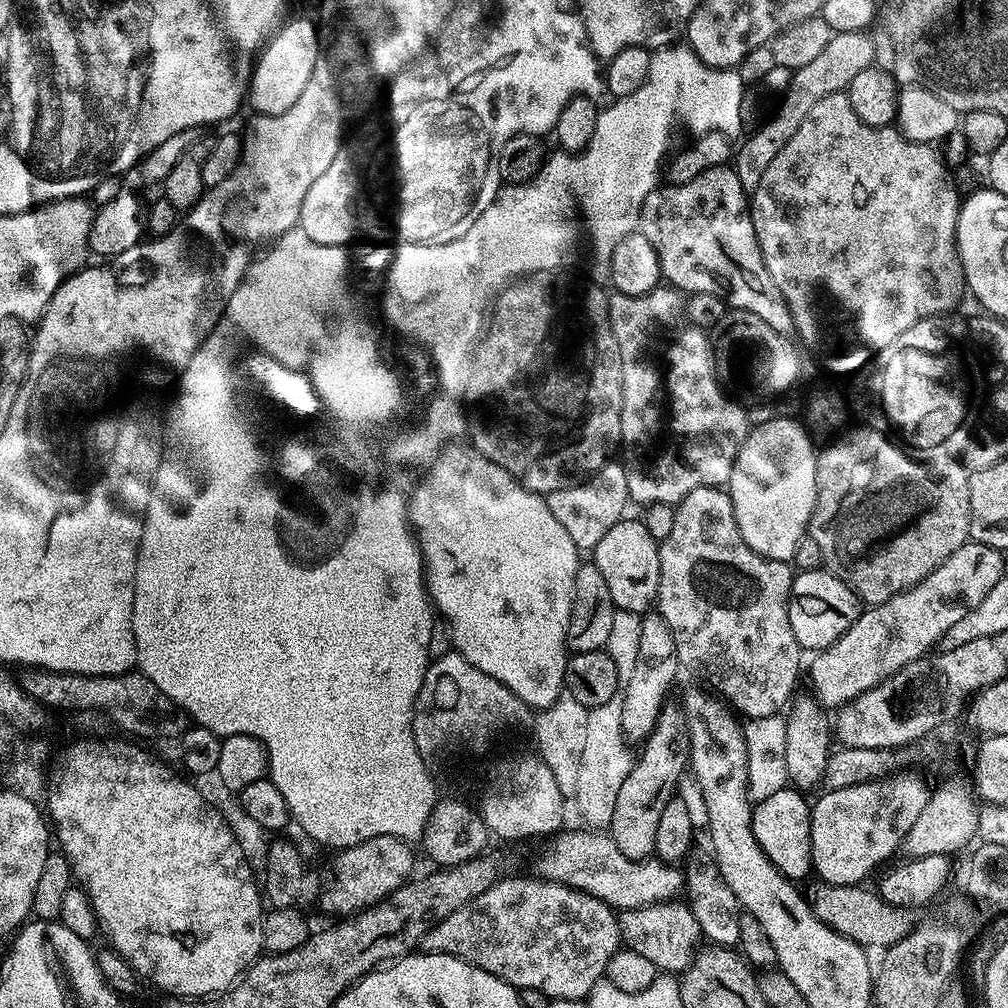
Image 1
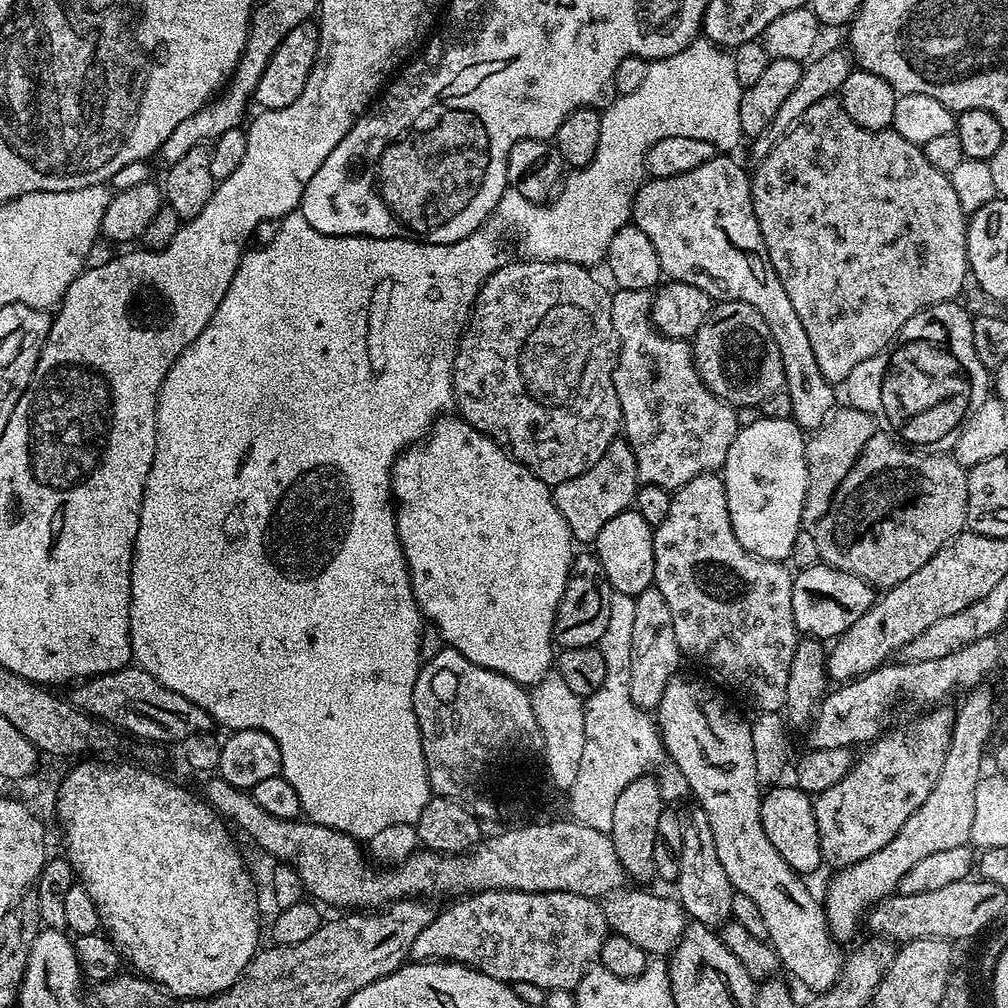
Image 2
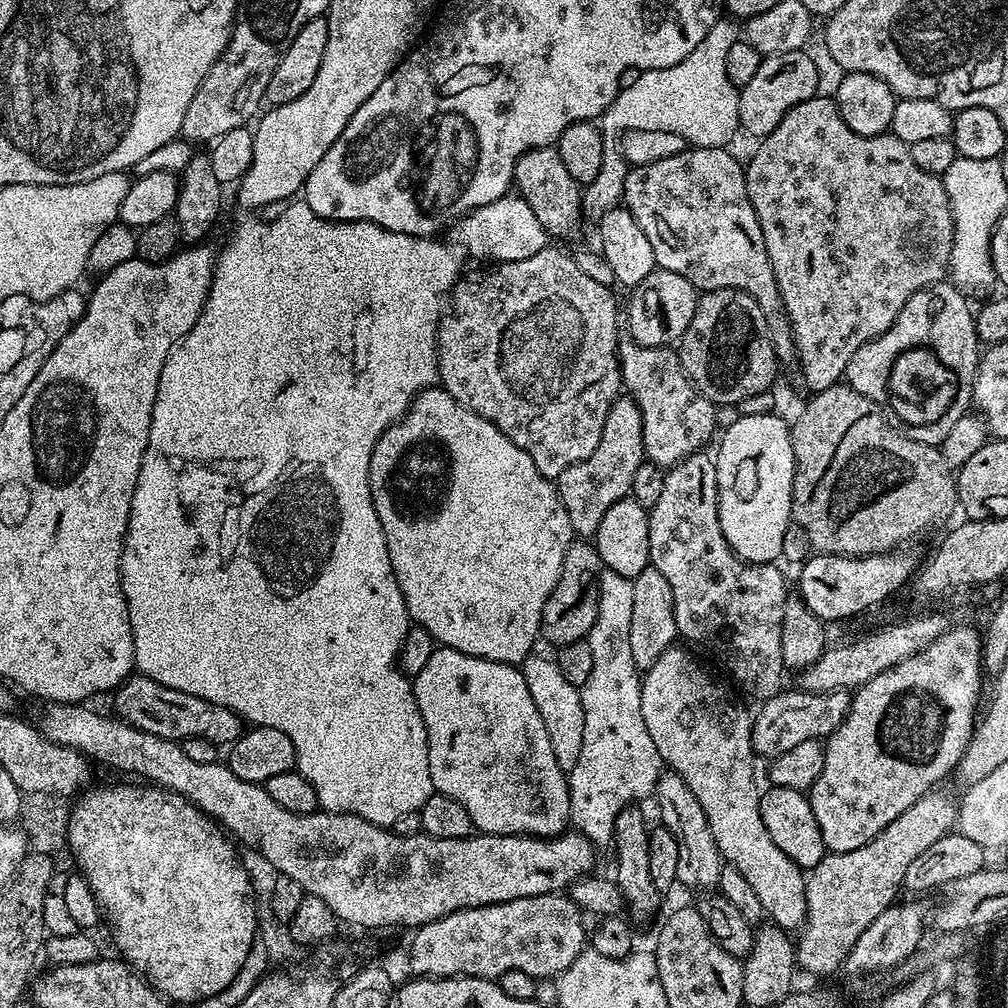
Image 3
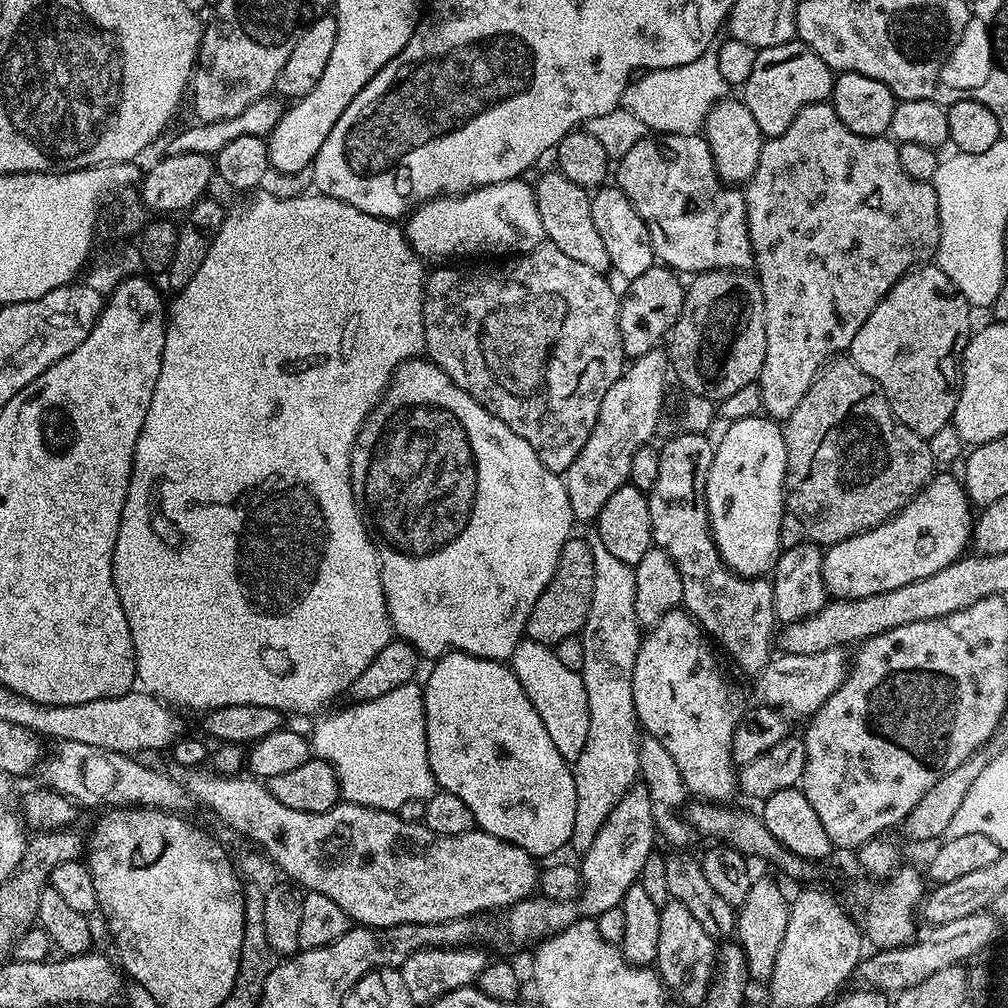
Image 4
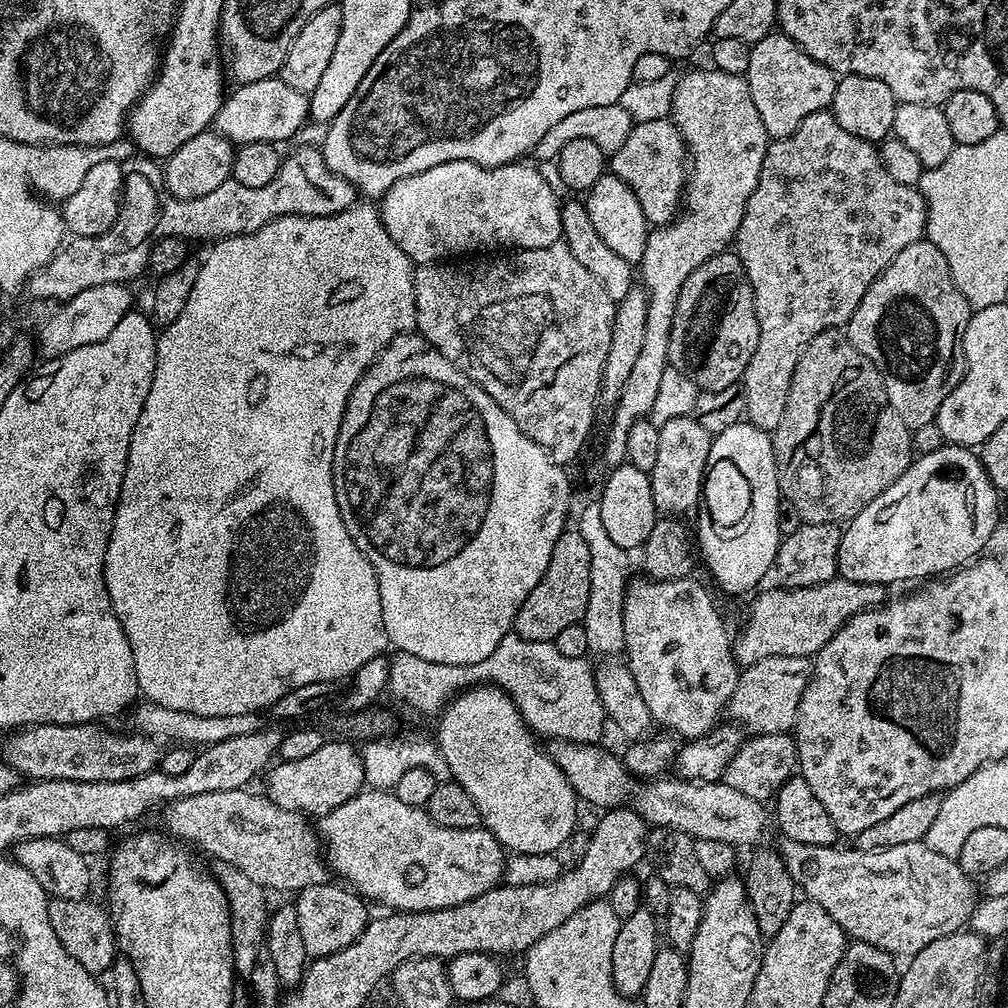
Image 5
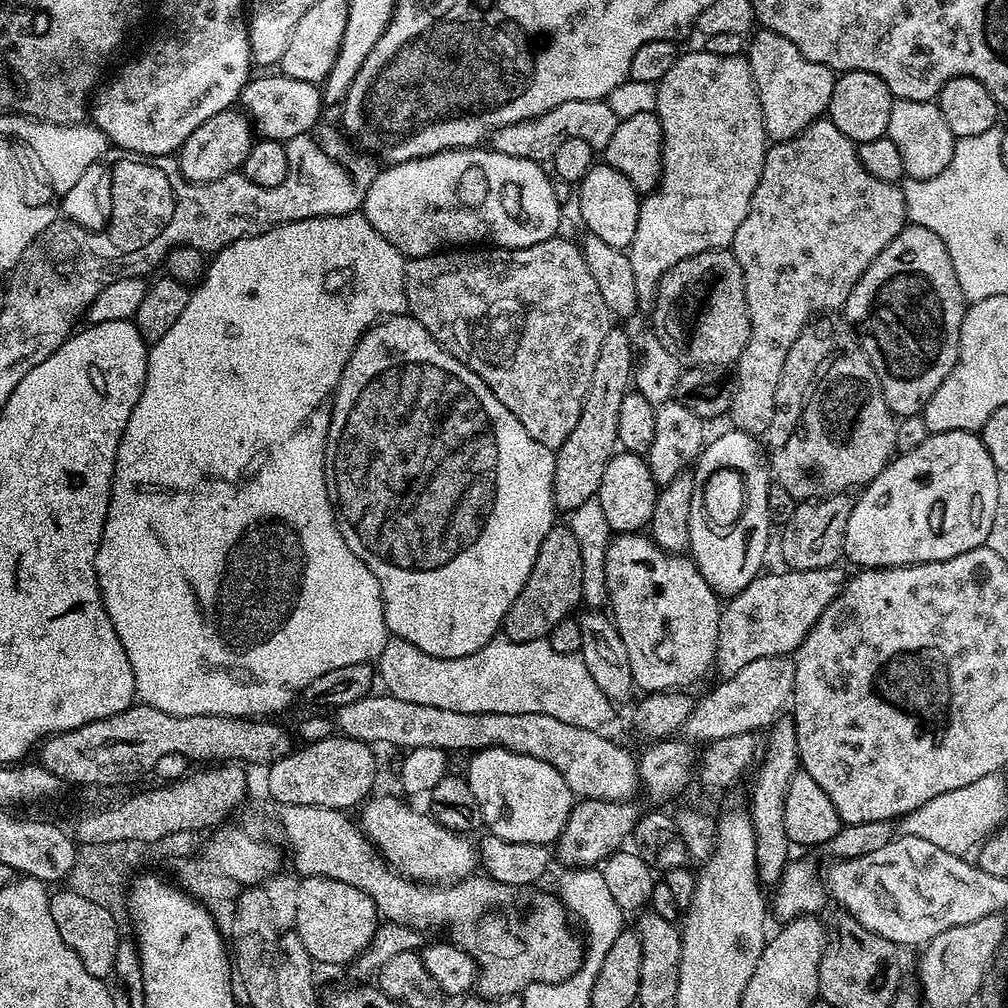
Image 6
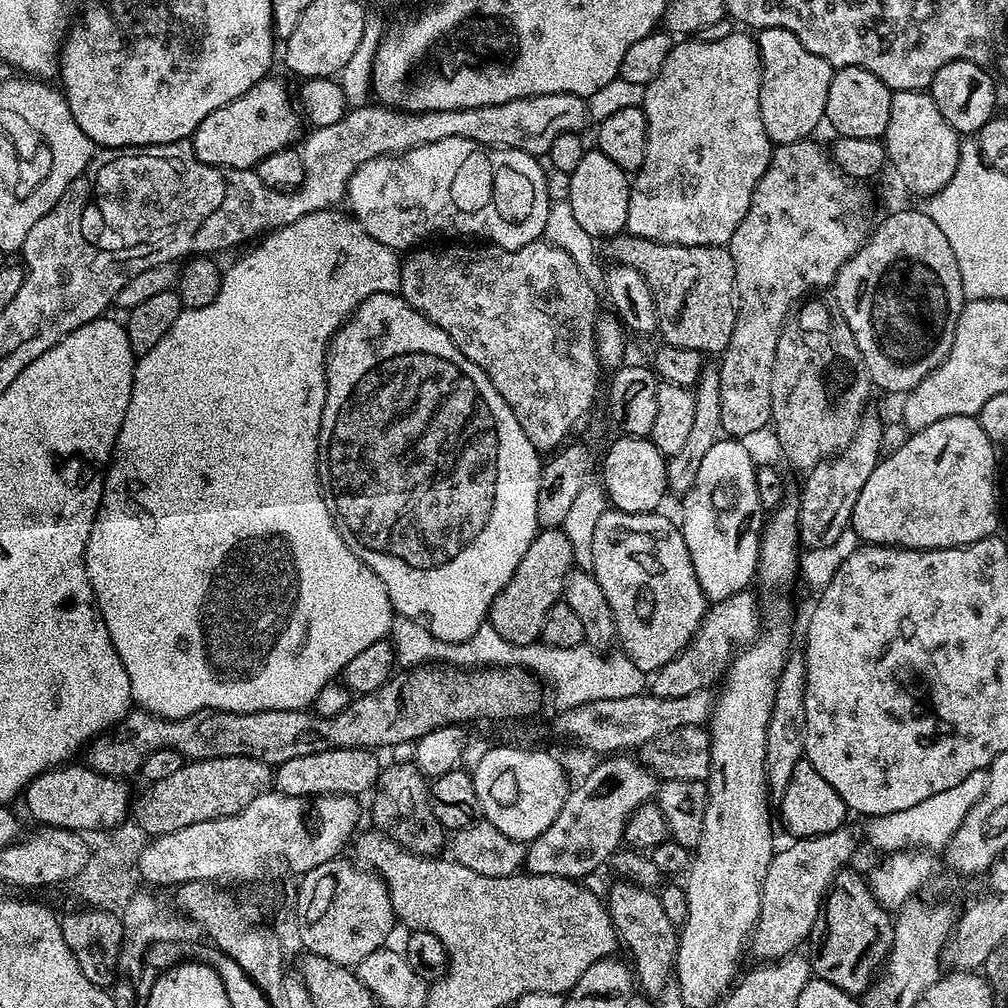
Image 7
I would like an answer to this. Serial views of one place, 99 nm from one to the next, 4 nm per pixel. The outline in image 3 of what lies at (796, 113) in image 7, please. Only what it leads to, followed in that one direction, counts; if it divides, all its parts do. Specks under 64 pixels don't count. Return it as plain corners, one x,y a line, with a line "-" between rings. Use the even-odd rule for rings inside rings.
790,50
789,52
774,52
761,59
754,78
739,89
740,94
740,128
748,131
755,138
769,136
776,129
778,122
798,102
806,102
817,95
820,84
820,72
816,64
807,56
807,51

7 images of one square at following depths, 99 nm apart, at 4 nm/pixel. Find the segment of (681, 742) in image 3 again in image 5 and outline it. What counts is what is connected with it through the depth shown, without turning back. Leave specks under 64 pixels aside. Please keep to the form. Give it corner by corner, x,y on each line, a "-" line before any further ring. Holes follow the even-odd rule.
643,578
644,580
633,579
628,585
626,594
624,595
624,650
623,655
626,657
628,669
634,674
634,682
638,686
638,691
642,694
642,698
646,702
646,706
650,710
653,721
657,725
665,724
672,732
684,736
685,741
695,740
698,736
706,736
718,724
722,713
728,707
728,699
734,694
734,686
738,682
741,669
736,663
736,657
732,655
732,644
730,643
730,632
724,629
724,620
720,617
716,610
716,604
712,601
707,590
693,578
685,578
682,580
653,580
651,578

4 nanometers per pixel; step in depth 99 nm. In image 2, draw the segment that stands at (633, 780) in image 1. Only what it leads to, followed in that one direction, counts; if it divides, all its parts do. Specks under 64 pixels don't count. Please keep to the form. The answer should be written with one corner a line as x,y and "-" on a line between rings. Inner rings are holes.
651,775
639,777
630,782
614,805
614,822
610,833
614,854
622,862
622,870
629,881
637,880
637,885
648,886
657,879
654,866
654,838
658,830
658,818
662,811
660,805
660,788

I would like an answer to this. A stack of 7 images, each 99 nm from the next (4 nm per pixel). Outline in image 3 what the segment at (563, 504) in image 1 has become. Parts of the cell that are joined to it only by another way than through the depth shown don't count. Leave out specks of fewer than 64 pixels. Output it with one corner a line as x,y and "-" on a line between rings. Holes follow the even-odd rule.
621,395
612,401
606,414
606,426
602,426
602,438
598,438
594,454
562,470
558,477
558,491
577,537
595,537
606,510
631,493
634,473
645,460
644,414
631,396

